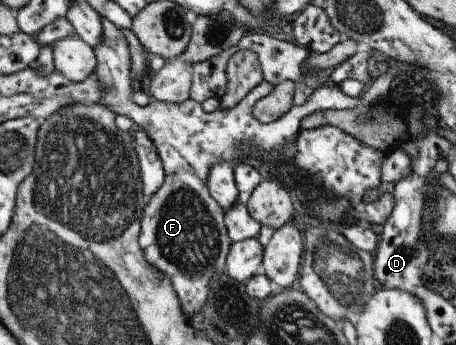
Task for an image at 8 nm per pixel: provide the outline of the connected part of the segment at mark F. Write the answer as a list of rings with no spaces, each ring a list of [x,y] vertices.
[[[101,18],[103,26],[103,39],[93,48],[97,63],[95,73],[103,86],[105,92],[98,103],[108,105],[113,113],[117,115],[129,116],[140,128],[143,128],[148,136],[151,136],[152,142],[156,145],[159,157],[161,158],[164,169],[164,182],[162,186],[148,199],[146,202],[141,220],[142,232],[140,232],[140,246],[144,250],[144,256],[150,264],[154,264],[158,270],[162,270],[164,274],[170,276],[174,290],[182,302],[182,311],[185,314],[194,314],[200,312],[202,304],[206,302],[208,283],[214,275],[219,275],[227,263],[227,254],[229,253],[231,244],[230,237],[227,233],[227,228],[224,220],[225,210],[210,196],[207,187],[207,178],[210,167],[213,164],[225,160],[231,164],[232,160],[238,160],[246,154],[258,156],[262,152],[272,152],[273,148],[282,148],[282,145],[288,144],[291,140],[296,138],[296,134],[301,130],[301,120],[315,111],[322,111],[323,109],[353,109],[356,106],[366,107],[370,106],[374,101],[380,97],[386,98],[389,91],[392,89],[392,80],[401,70],[412,71],[415,70],[415,65],[404,65],[403,63],[396,63],[394,67],[388,69],[389,72],[380,75],[373,85],[366,90],[359,98],[352,98],[346,96],[341,92],[338,84],[334,88],[328,86],[319,86],[311,97],[302,106],[293,106],[290,112],[283,114],[278,120],[271,123],[262,124],[257,121],[253,115],[253,106],[262,97],[268,96],[273,84],[268,81],[262,81],[257,84],[240,102],[237,102],[229,109],[216,109],[211,113],[203,109],[202,103],[197,103],[190,98],[179,103],[162,102],[159,100],[152,100],[146,106],[138,106],[131,99],[132,82],[129,81],[129,64],[131,63],[129,46],[124,34],[116,25]]]

